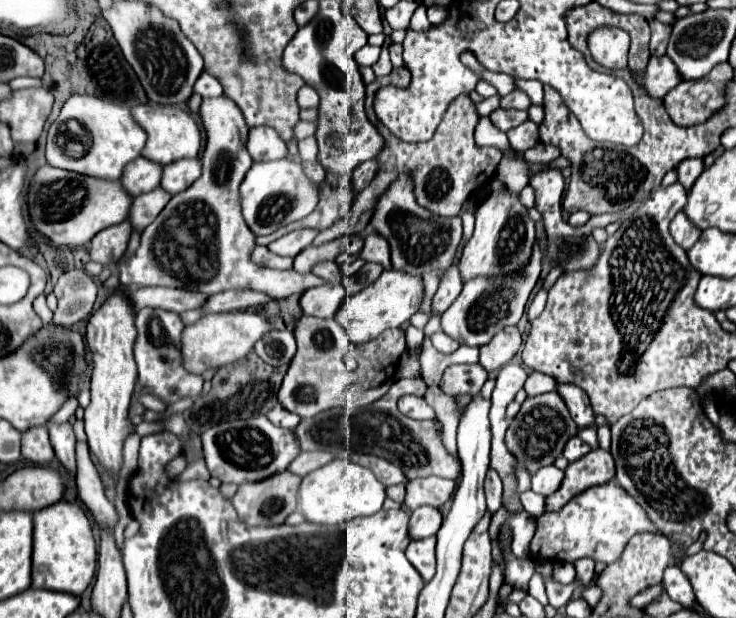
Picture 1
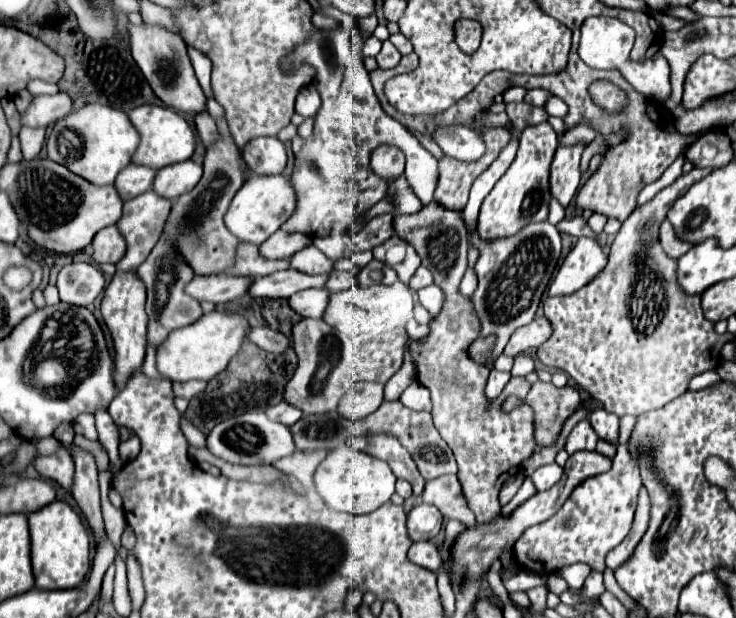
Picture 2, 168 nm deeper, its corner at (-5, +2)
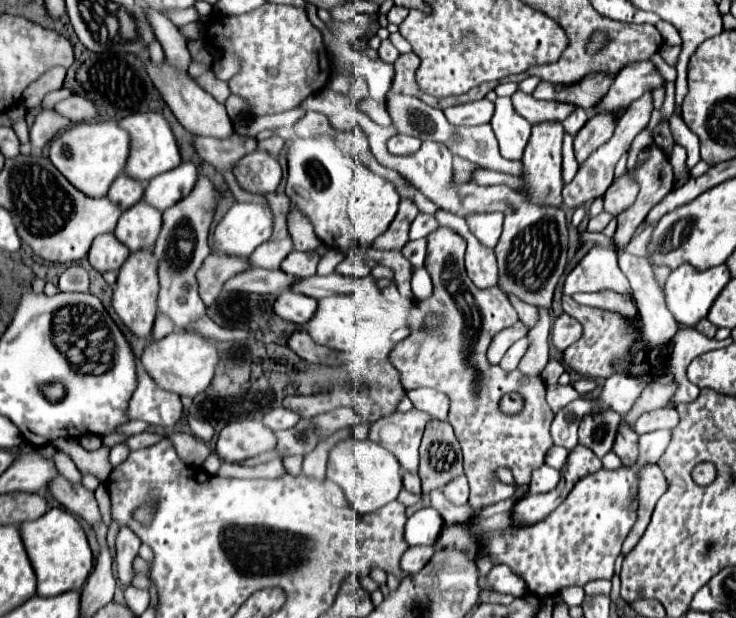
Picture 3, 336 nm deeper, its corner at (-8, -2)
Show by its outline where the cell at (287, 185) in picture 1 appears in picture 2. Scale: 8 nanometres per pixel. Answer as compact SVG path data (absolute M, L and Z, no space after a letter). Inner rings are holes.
M276 174L276 176L252 176L234 196L226 216L224 224L226 228L240 240L250 244L262 244L266 238L270 238L294 212L296 208L296 194L290 184L288 176Z

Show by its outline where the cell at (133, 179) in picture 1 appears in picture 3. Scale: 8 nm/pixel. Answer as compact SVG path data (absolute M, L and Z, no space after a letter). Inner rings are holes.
M125 174L117 176L117 180L111 184L109 188L109 200L113 200L117 206L121 206L121 210L127 210L131 208L133 204L137 204L145 194L145 184L135 180L135 178L129 178Z

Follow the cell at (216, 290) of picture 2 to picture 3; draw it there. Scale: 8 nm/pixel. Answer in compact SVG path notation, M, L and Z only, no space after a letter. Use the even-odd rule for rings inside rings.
M251 268L251 272L241 272L225 282L223 290L229 292L251 292L251 294L281 294L293 284L293 276L283 270Z

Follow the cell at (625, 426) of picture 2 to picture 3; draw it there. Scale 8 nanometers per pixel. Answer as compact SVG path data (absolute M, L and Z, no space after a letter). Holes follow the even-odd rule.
M655 410L655 412L649 412L649 414L643 414L633 430L641 436L645 432L651 432L651 430L663 430L663 428L673 428L677 424L677 410Z

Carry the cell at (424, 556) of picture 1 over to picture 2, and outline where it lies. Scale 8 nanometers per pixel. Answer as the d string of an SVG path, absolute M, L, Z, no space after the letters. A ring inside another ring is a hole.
M414 542L408 550L408 558L410 562L422 566L422 568L428 568L432 572L438 570L438 566L442 564L440 560L440 552L438 552L438 546L434 542Z

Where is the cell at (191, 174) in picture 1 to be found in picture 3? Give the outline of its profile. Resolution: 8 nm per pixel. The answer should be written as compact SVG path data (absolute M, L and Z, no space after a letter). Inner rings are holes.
M183 162L177 168L149 180L143 200L153 204L155 208L165 210L165 208L177 204L177 200L183 200L193 190L193 186L197 184L197 176L199 176L199 172L197 172L195 164Z

